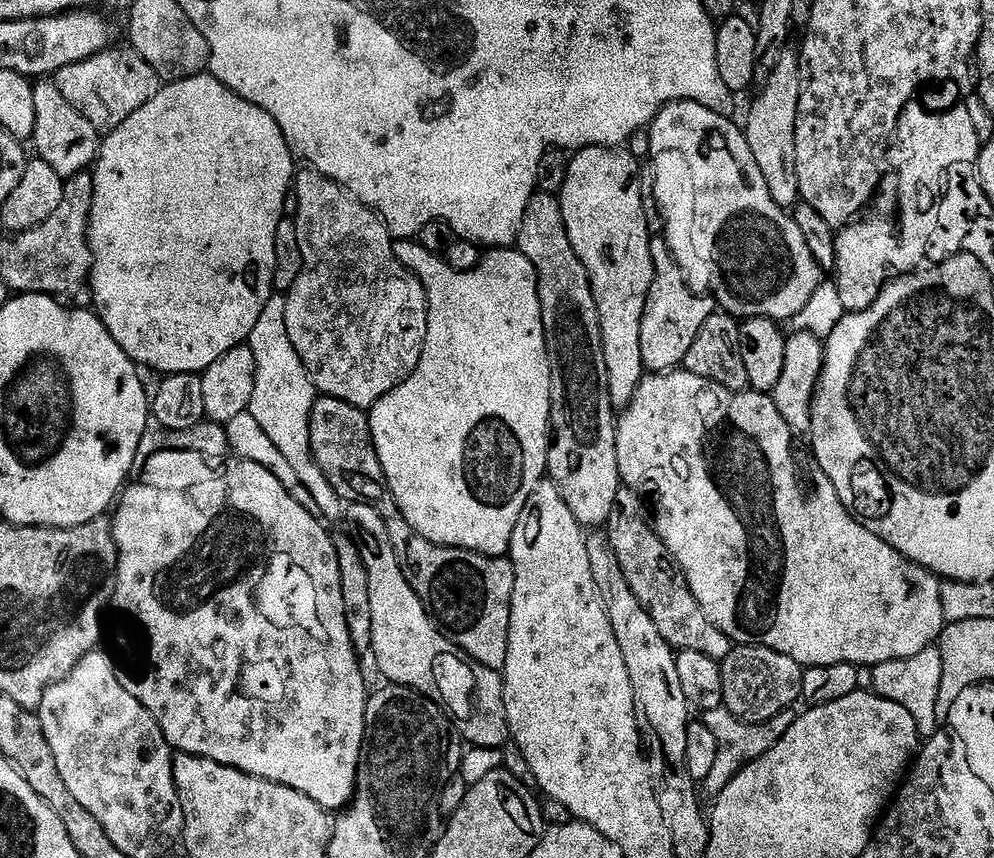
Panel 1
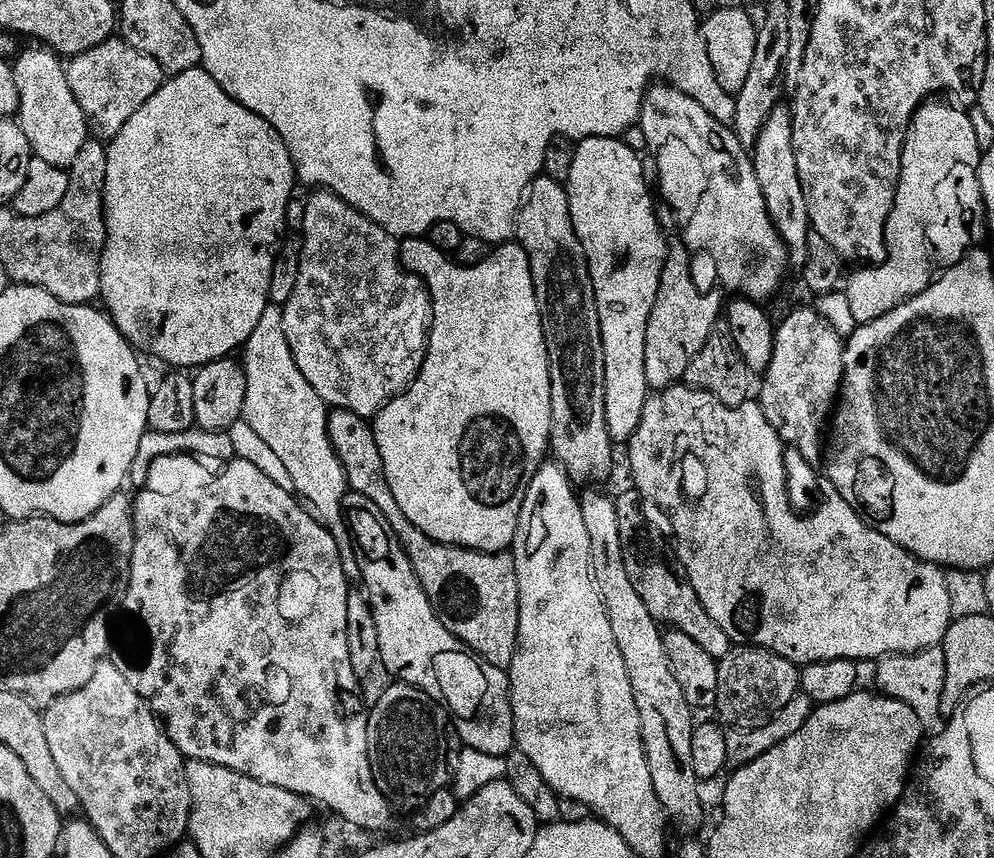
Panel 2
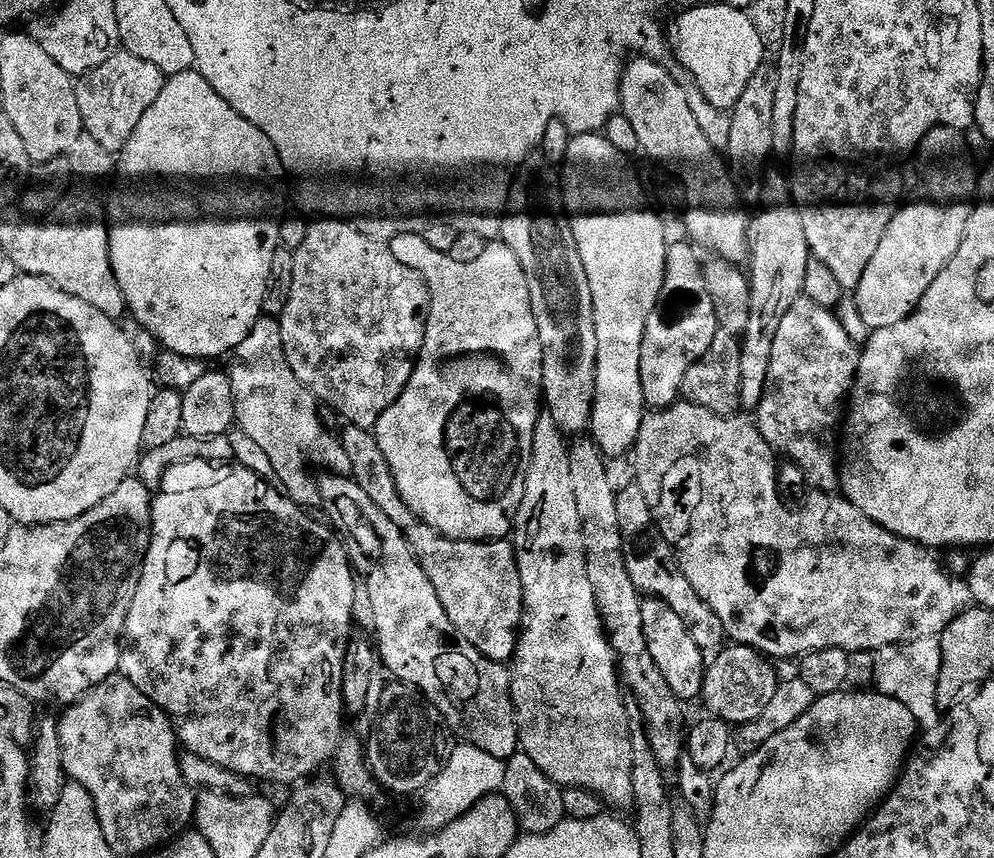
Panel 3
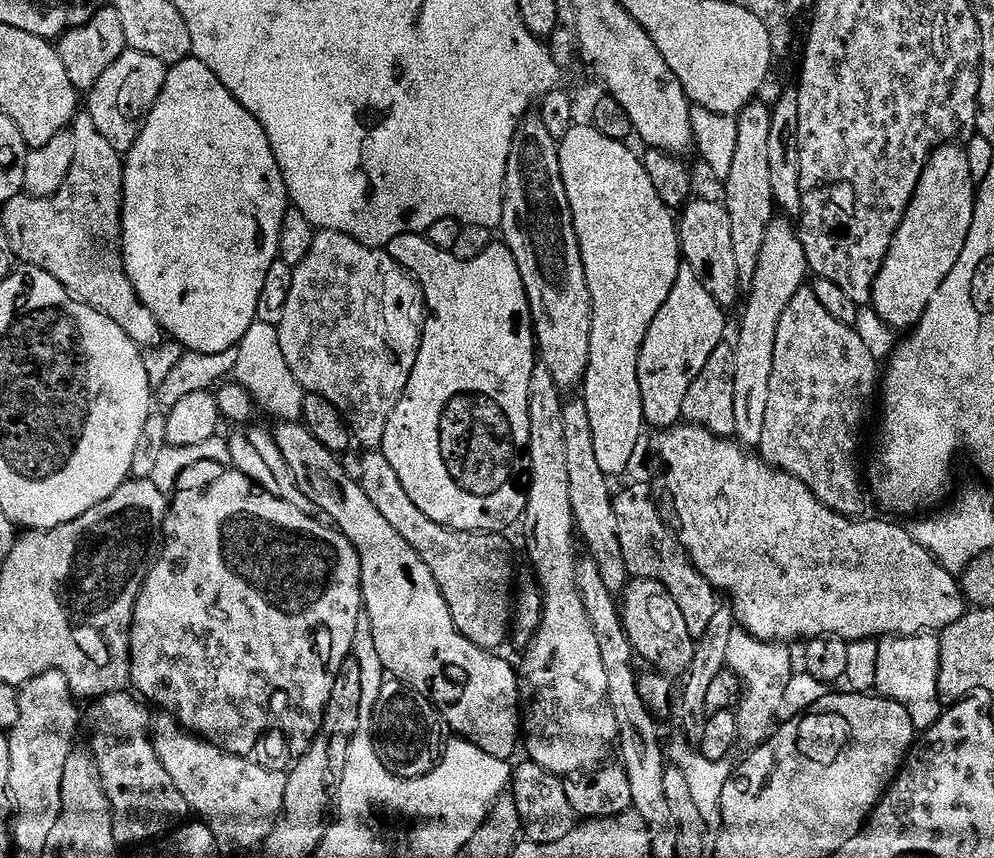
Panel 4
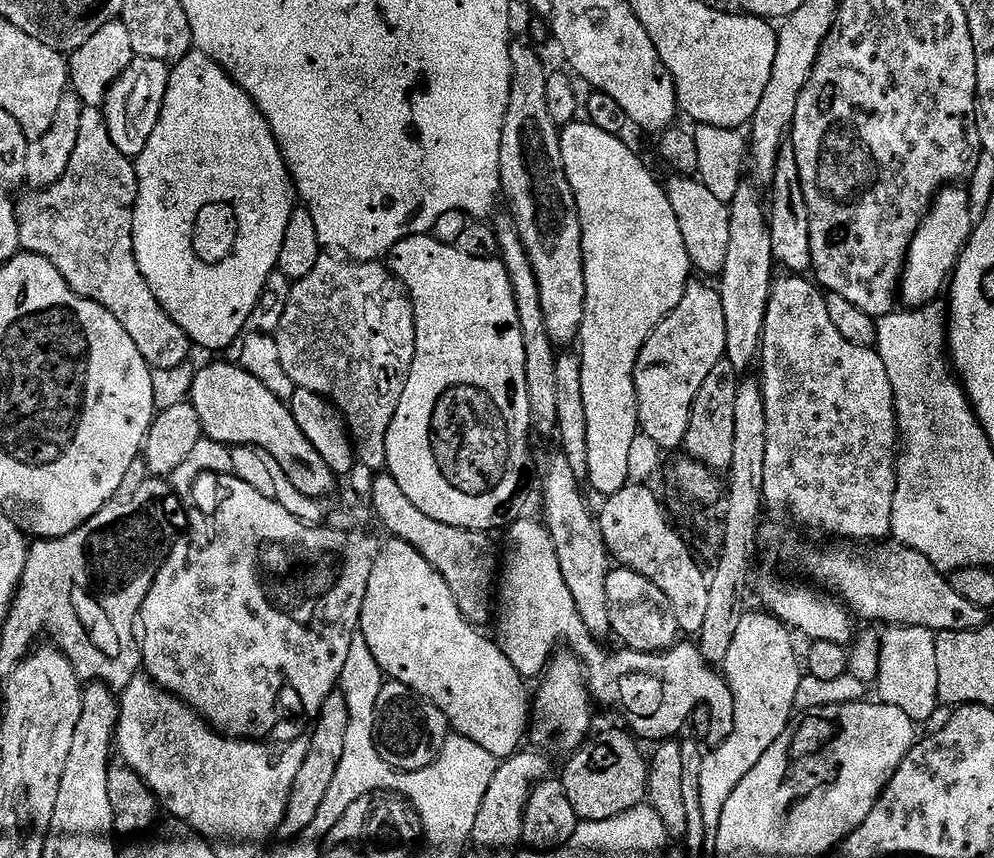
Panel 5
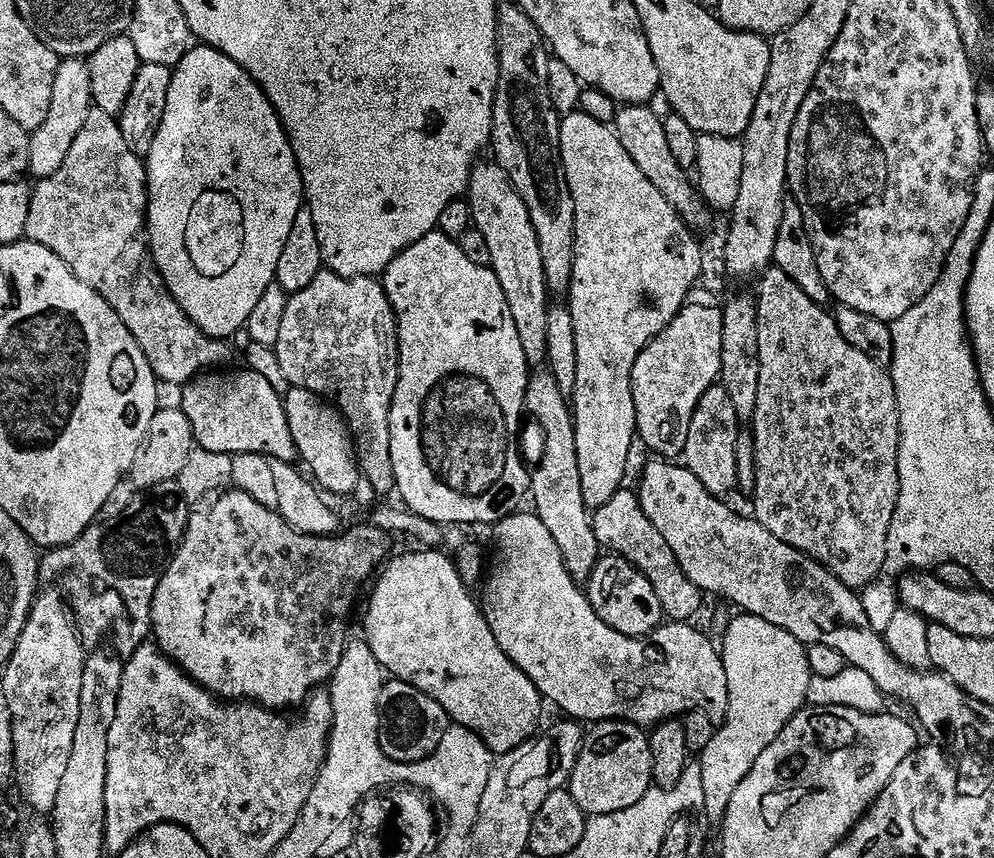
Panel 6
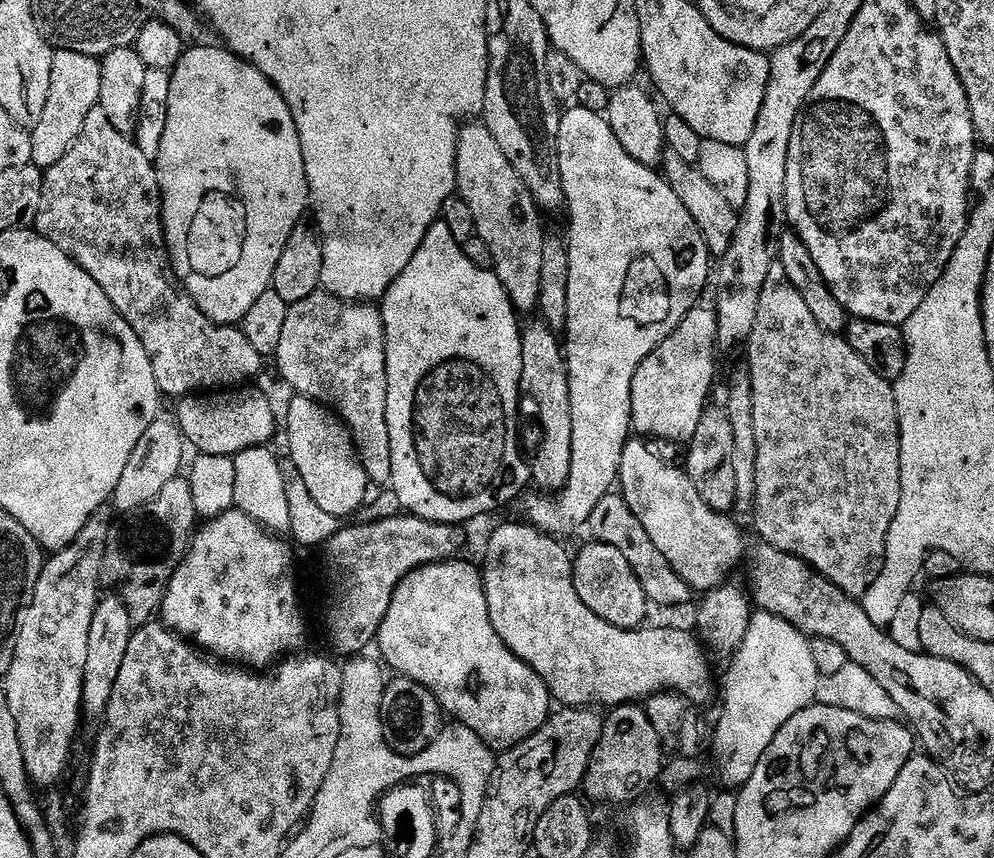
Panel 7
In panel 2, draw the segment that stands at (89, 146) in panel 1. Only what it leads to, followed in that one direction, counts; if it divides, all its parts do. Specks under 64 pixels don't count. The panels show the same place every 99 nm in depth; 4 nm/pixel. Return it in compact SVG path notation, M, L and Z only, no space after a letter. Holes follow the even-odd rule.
M28 47L32 48L25 52L23 49L12 64L20 99L18 123L30 142L35 159L68 170L81 153L83 144L90 139L88 119L82 114L82 106L78 106L78 100L70 90L65 61L47 47Z

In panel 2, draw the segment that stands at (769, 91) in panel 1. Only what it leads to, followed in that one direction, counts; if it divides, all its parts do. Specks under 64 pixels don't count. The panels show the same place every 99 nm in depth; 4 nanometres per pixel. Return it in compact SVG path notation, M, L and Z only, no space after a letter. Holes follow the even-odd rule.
M787 107L775 108L766 118L750 155L758 178L758 186L762 186L762 198L766 198L770 218L782 242L788 248L791 267L796 270L803 269L804 263L808 261L810 225L806 194L802 194L802 182L798 178L798 158L792 145L792 114Z

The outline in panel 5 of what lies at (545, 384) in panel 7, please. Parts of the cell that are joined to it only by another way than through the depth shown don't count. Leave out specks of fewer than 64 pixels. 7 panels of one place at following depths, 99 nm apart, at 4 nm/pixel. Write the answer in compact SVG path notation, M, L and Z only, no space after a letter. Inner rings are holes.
M560 450L554 451L552 457L544 464L544 516L543 523L552 535L554 550L558 554L558 566L562 566L562 578L566 578L566 587L570 590L570 598L574 598L574 606L578 606L578 614L582 614L582 622L586 630L596 640L607 641L612 636L612 619L610 618L610 606L606 594L606 578L610 571L610 557L608 547L600 533L597 517L588 509L584 496L580 493L581 477L574 474L570 462Z

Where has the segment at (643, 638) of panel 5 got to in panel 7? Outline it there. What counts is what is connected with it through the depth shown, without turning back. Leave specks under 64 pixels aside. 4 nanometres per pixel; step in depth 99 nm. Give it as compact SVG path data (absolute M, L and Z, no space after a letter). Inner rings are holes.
M588 542L580 553L575 553L572 566L572 585L574 590L578 590L578 598L582 598L585 606L594 614L598 614L598 618L610 622L610 626L638 628L647 621L644 619L647 618L648 611L650 611L648 595L642 590L642 582L638 582L634 570L630 570L630 562L626 562L626 558L622 558L622 553L614 550L614 546Z

